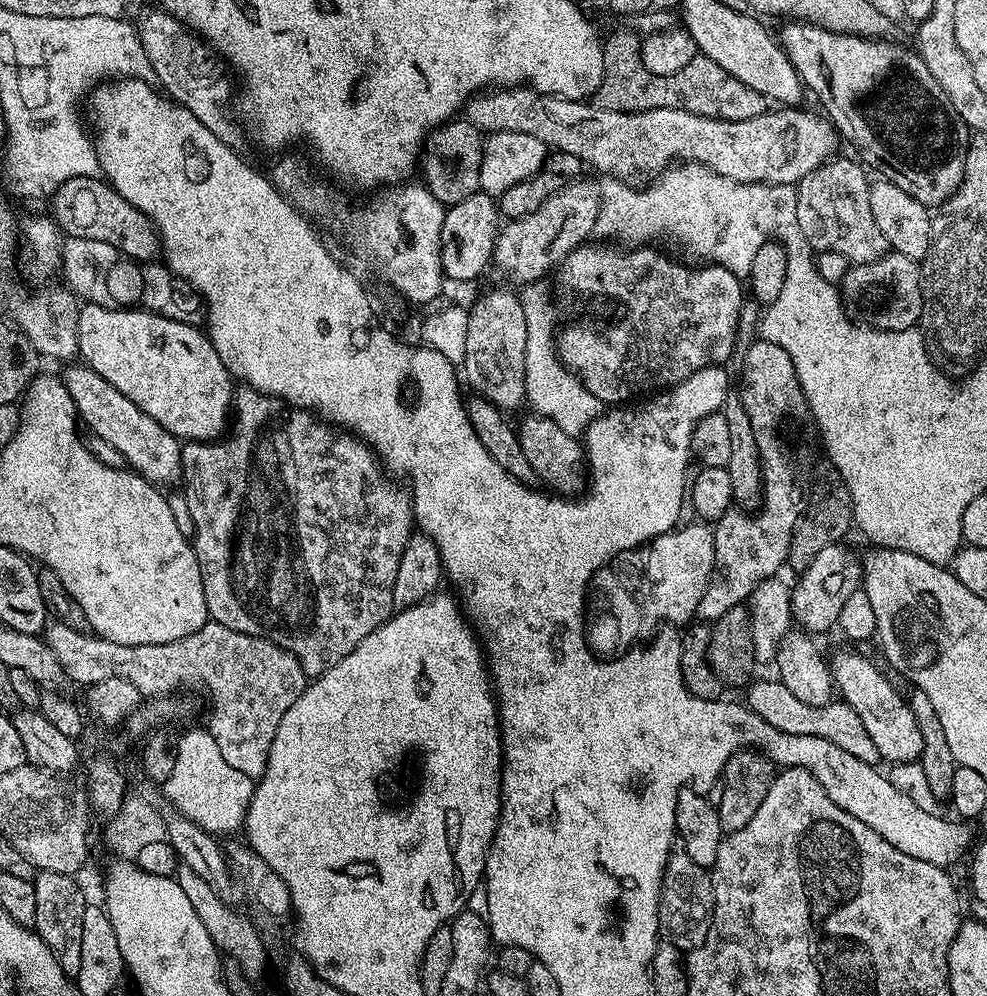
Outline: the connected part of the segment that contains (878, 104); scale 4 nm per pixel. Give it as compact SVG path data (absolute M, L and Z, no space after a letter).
M785 24L788 25L778 32L780 47L790 58L805 89L820 99L823 115L832 121L843 139L845 136L852 140L860 151L859 159L869 169L877 168L883 179L894 182L894 186L902 186L910 198L918 198L925 206L939 206L949 200L964 177L970 132L950 106L950 98L946 98L942 86L934 82L934 74L926 70L926 62L909 47L891 44L894 42L888 38L867 40L864 36L831 32L817 24Z

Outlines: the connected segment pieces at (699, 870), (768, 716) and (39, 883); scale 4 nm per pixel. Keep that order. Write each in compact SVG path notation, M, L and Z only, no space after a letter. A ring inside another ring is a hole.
M682 850L673 851L666 862L664 877L660 883L660 926L663 935L687 954L706 942L706 934L712 921L714 906L714 890L709 869L698 866L694 858L690 858Z
M755 679L747 687L748 694L745 701L749 708L754 710L760 717L765 718L775 729L785 730L788 734L809 735L811 737L824 737L835 745L841 746L842 750L854 757L862 759L868 765L879 765L882 757L880 751L870 739L862 718L849 703L841 700L833 700L822 707L812 707L806 702L801 702L784 683L779 679L772 680Z
M37 871L34 881L35 913L37 915L34 931L40 935L42 942L46 942L46 946L50 946L54 958L58 958L58 966L62 966L66 975L73 978L82 966L82 914L86 914L90 903L89 897L84 897L84 892L80 889L78 881L76 876L42 871Z

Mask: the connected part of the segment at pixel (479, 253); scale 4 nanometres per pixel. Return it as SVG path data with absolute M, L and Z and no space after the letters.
M478 191L470 198L451 205L444 213L440 235L440 266L449 281L472 280L483 274L492 264L492 252L496 248L496 234L502 227L502 217L493 197Z

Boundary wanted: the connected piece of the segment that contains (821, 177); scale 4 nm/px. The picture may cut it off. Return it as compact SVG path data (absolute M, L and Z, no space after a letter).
M833 157L797 181L798 226L813 251L842 254L853 265L876 262L891 251L870 209L869 177L861 163Z

